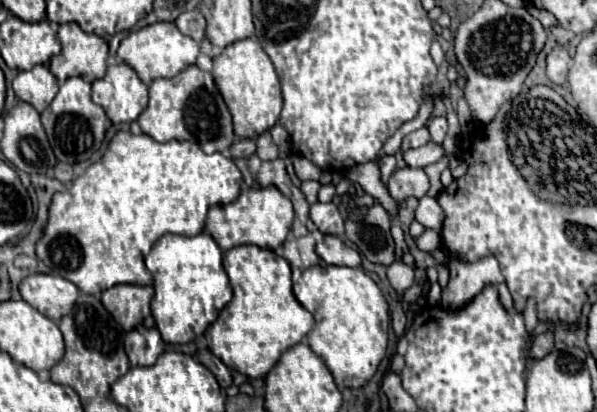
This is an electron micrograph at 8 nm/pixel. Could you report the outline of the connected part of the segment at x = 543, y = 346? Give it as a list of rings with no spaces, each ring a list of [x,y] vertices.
[[[542,332],[542,334],[538,334],[538,336],[532,340],[532,346],[530,346],[528,356],[530,356],[532,360],[540,360],[542,356],[548,356],[552,350],[554,350],[552,332]]]

